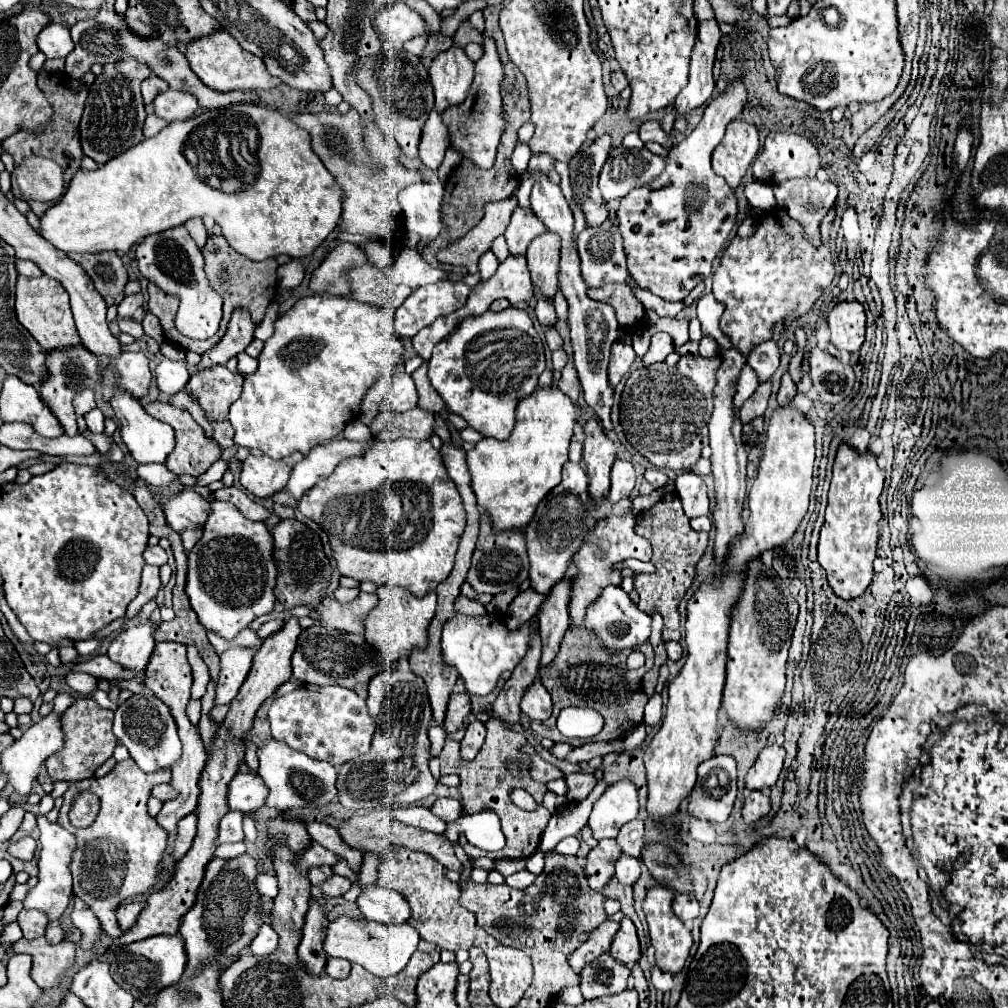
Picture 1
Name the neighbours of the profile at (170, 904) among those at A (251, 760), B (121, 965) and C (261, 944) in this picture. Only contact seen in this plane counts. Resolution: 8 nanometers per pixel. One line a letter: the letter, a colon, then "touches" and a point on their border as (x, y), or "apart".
A: touches (245, 749)
B: touches (144, 938)
C: apart

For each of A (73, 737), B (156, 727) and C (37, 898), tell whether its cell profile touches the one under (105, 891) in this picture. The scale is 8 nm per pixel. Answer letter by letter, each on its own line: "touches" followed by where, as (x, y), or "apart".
A: touches (80, 780)
B: touches (144, 770)
C: touches (72, 853)

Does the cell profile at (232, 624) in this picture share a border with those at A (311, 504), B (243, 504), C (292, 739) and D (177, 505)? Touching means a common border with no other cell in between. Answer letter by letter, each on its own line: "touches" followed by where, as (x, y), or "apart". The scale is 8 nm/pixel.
A: apart
B: touches (239, 510)
C: apart
D: touches (207, 517)

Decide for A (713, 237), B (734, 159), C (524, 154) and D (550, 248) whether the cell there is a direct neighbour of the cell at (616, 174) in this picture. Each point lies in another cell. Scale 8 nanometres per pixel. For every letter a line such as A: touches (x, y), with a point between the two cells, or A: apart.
A: touches (649, 181)
B: apart
C: apart
D: apart

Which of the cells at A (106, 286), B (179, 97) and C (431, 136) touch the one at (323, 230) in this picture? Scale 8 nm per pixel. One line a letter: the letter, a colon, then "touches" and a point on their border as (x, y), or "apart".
A: touches (91, 252)
B: touches (183, 120)
C: apart

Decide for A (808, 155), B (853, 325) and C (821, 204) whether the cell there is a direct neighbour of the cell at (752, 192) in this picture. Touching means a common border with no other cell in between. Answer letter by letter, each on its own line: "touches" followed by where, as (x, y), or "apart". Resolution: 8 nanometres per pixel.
A: touches (763, 182)
B: apart
C: touches (775, 196)

